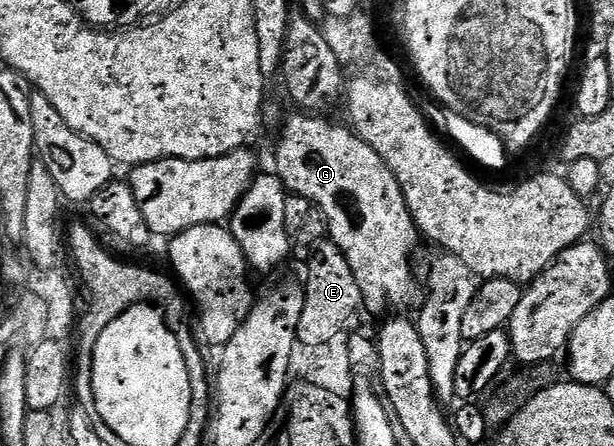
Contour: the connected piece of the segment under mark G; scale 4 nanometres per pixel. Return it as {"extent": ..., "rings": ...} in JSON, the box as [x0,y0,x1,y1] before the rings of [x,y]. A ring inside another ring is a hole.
{"extent":[274,112,420,312],"rings":[[[294,112],[298,114],[292,115],[287,121],[283,121],[281,125],[280,138],[276,146],[276,167],[274,167],[275,174],[281,179],[282,185],[286,187],[290,194],[300,195],[302,198],[307,199],[317,209],[320,208],[324,217],[323,221],[326,227],[327,235],[329,239],[334,242],[343,252],[345,259],[348,260],[348,266],[352,270],[352,274],[356,277],[356,282],[360,287],[362,296],[362,303],[365,309],[369,309],[372,312],[382,311],[386,305],[390,306],[410,306],[414,301],[419,301],[420,294],[418,296],[418,286],[414,283],[414,274],[410,271],[410,257],[414,254],[414,249],[417,248],[418,242],[420,243],[420,235],[418,233],[418,227],[414,225],[414,218],[410,215],[410,210],[406,206],[404,200],[403,190],[400,188],[399,181],[396,180],[395,174],[384,159],[380,156],[374,148],[372,148],[366,141],[359,137],[353,129],[346,127],[345,125],[338,126],[336,124],[330,124],[328,121],[322,119],[322,116],[316,114],[309,114],[306,112]]]}

